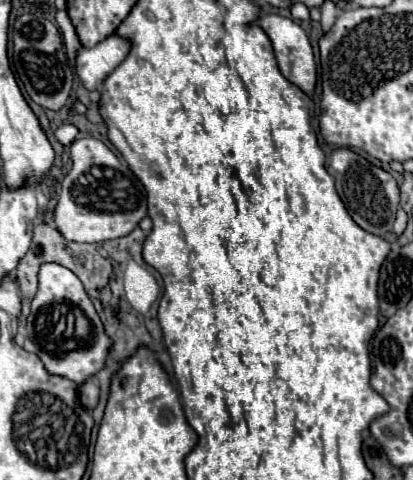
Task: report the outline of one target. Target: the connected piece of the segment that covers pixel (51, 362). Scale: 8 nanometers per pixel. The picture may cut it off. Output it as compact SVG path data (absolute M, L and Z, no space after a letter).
M47 263L39 271L39 291L31 303L27 319L29 339L37 345L37 355L53 375L63 375L75 383L83 383L95 375L107 357L111 339L103 331L103 323L89 301L81 281L65 267Z

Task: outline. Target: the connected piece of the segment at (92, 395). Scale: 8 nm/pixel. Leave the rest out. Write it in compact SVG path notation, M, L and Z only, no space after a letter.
M87 379L81 387L79 387L79 399L83 403L85 409L93 411L97 401L99 401L99 385L95 383L95 379Z

